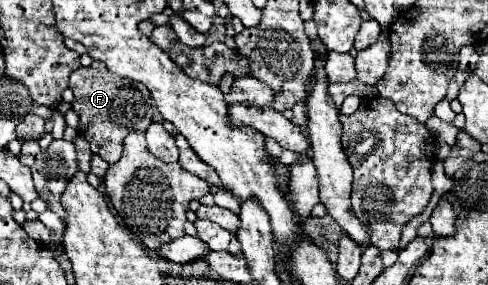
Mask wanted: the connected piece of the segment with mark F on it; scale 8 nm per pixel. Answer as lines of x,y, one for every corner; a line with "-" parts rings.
92,62
88,68
78,68
70,76
70,90
74,92
72,108
80,116
78,132
92,146
92,152
114,164
122,154
122,140
130,132
144,132
152,124
154,100
150,92
134,80
120,78
110,72
102,62

